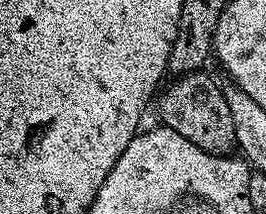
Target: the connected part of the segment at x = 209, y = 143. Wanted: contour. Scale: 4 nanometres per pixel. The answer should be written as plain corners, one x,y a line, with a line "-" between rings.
200,70
171,78
161,88
156,107
158,103
161,126
170,127
180,133
180,137
192,141
192,145
204,149
209,155
224,155
233,152
236,147
232,113
228,113
228,101
223,88
218,88
217,81
206,74
205,70

